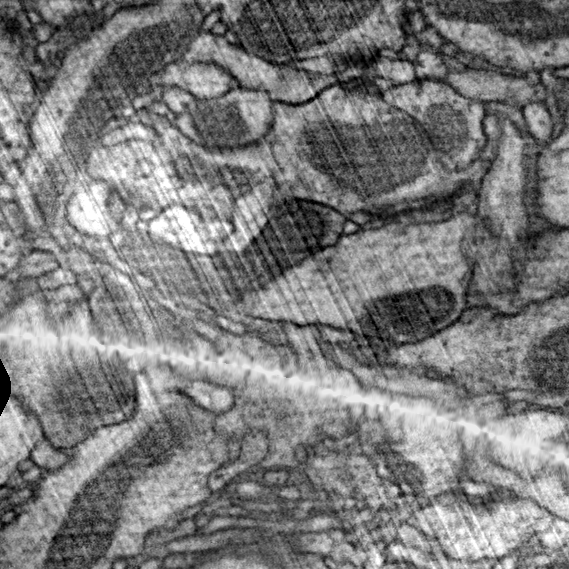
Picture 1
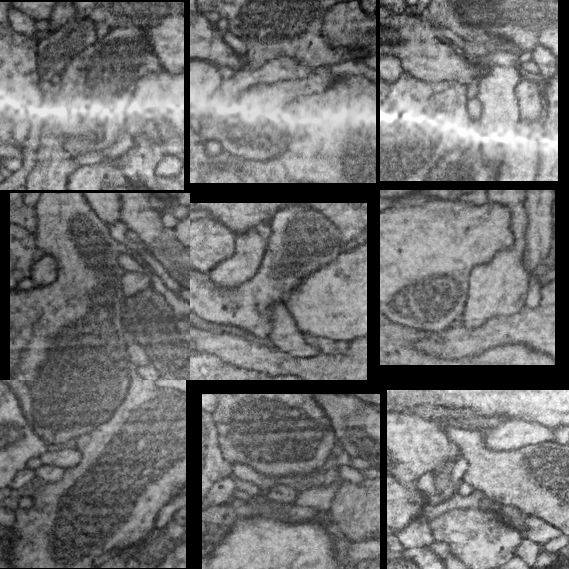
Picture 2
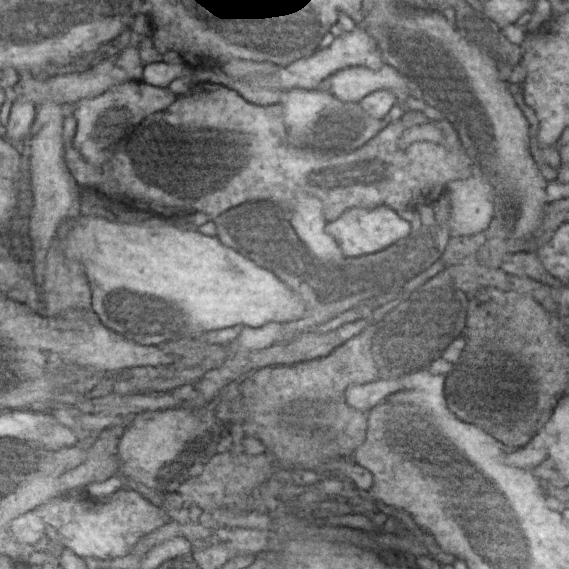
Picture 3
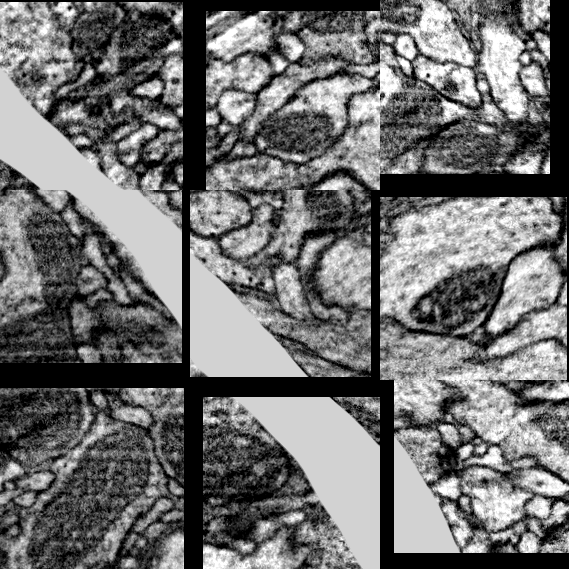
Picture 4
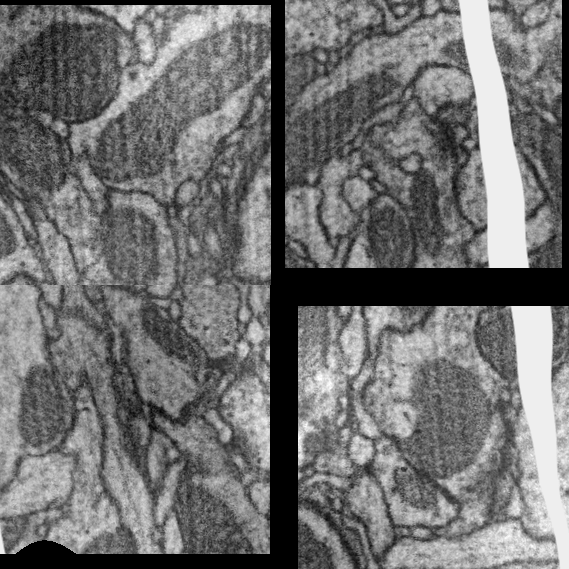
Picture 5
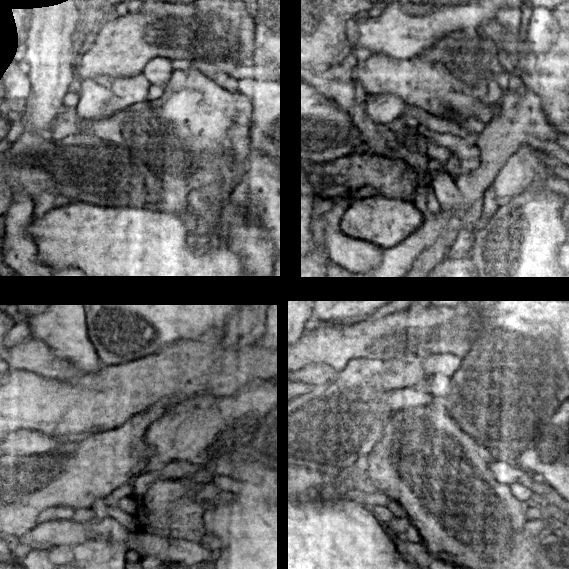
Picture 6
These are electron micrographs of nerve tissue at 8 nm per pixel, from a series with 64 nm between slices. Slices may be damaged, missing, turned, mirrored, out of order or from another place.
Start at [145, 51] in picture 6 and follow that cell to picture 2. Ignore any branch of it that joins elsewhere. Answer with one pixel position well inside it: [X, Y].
[416, 41]

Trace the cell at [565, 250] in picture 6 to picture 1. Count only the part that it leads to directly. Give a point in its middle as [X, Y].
[40, 263]

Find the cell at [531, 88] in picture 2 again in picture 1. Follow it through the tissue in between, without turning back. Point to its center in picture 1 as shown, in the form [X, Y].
[540, 123]

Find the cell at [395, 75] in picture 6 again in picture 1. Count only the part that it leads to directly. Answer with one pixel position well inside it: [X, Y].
[203, 81]

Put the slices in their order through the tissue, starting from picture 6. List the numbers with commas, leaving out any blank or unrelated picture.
6, 4, 2, 5, 3, 1

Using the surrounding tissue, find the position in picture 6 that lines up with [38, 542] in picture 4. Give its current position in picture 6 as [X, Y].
[510, 536]

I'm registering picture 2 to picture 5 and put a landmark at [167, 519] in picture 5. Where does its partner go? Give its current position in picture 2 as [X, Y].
[566, 434]

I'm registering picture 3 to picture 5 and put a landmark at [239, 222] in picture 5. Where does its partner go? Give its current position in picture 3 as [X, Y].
[329, 525]

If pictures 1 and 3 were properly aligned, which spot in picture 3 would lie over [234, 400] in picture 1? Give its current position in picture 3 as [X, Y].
[345, 399]

